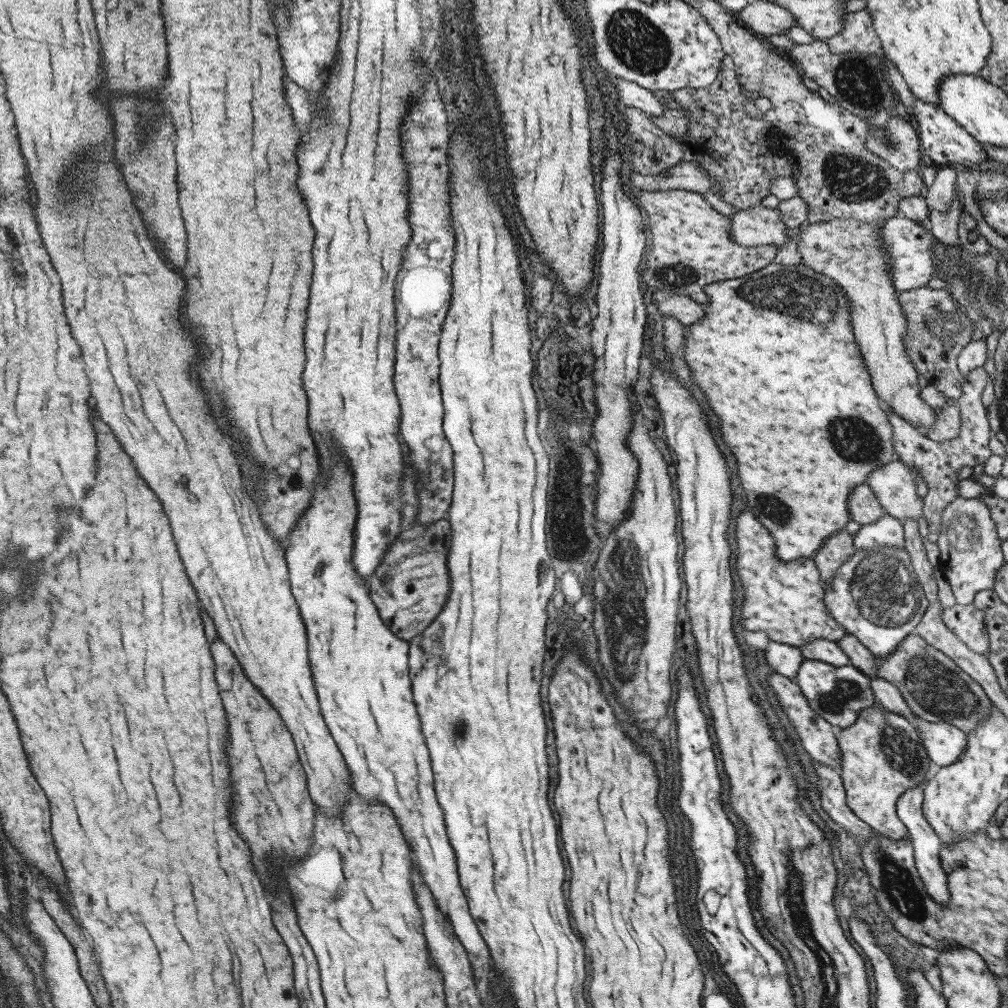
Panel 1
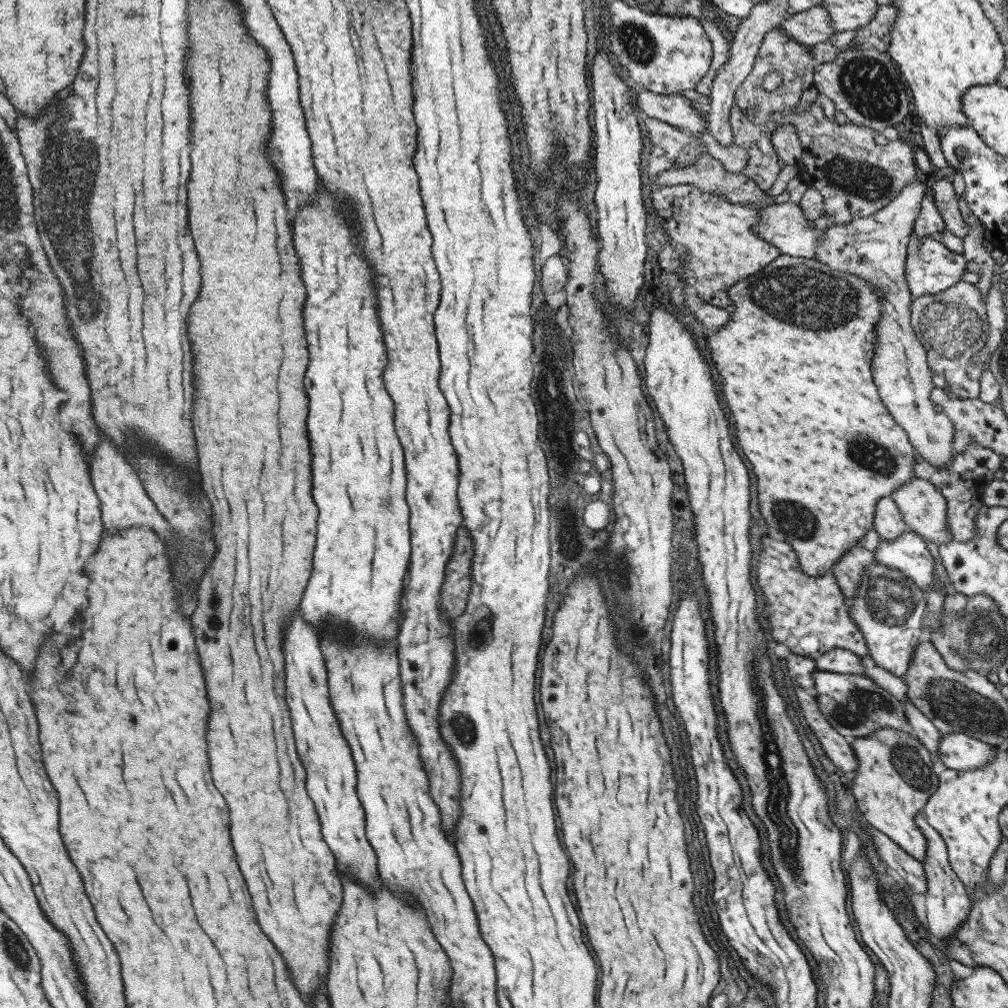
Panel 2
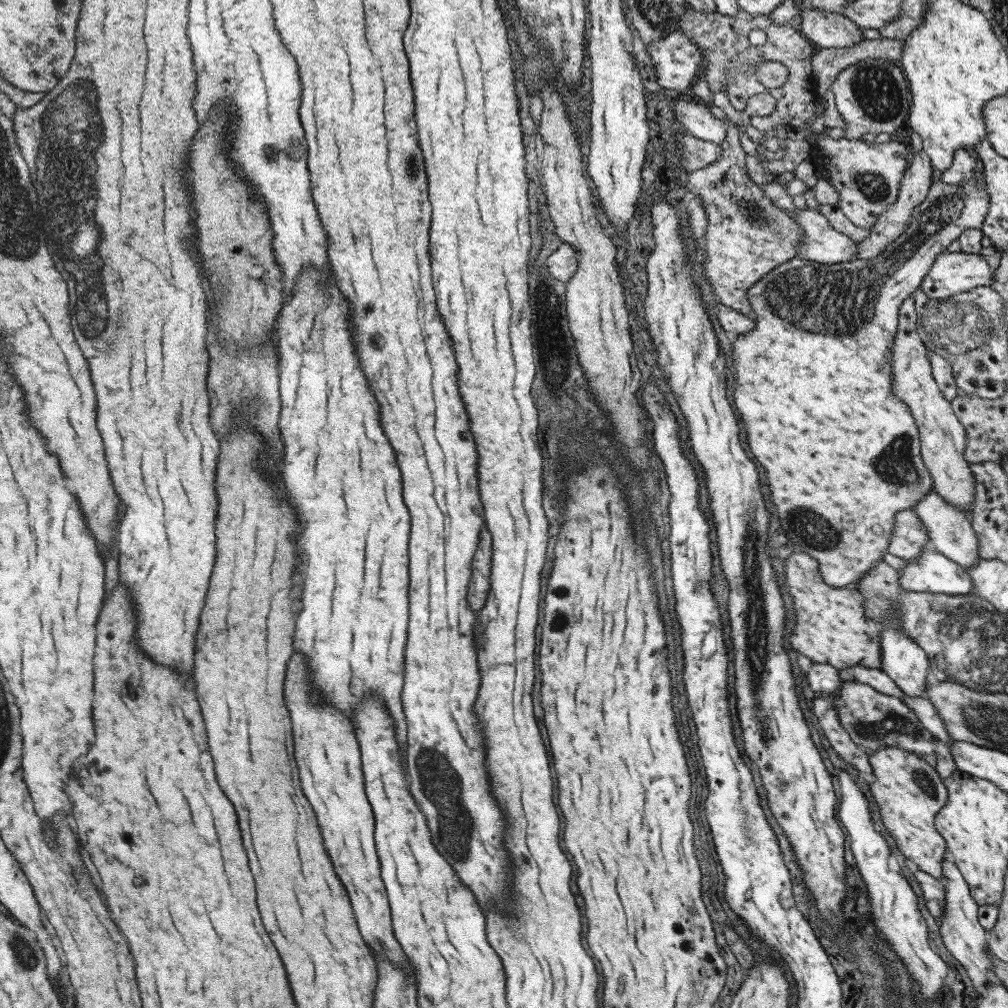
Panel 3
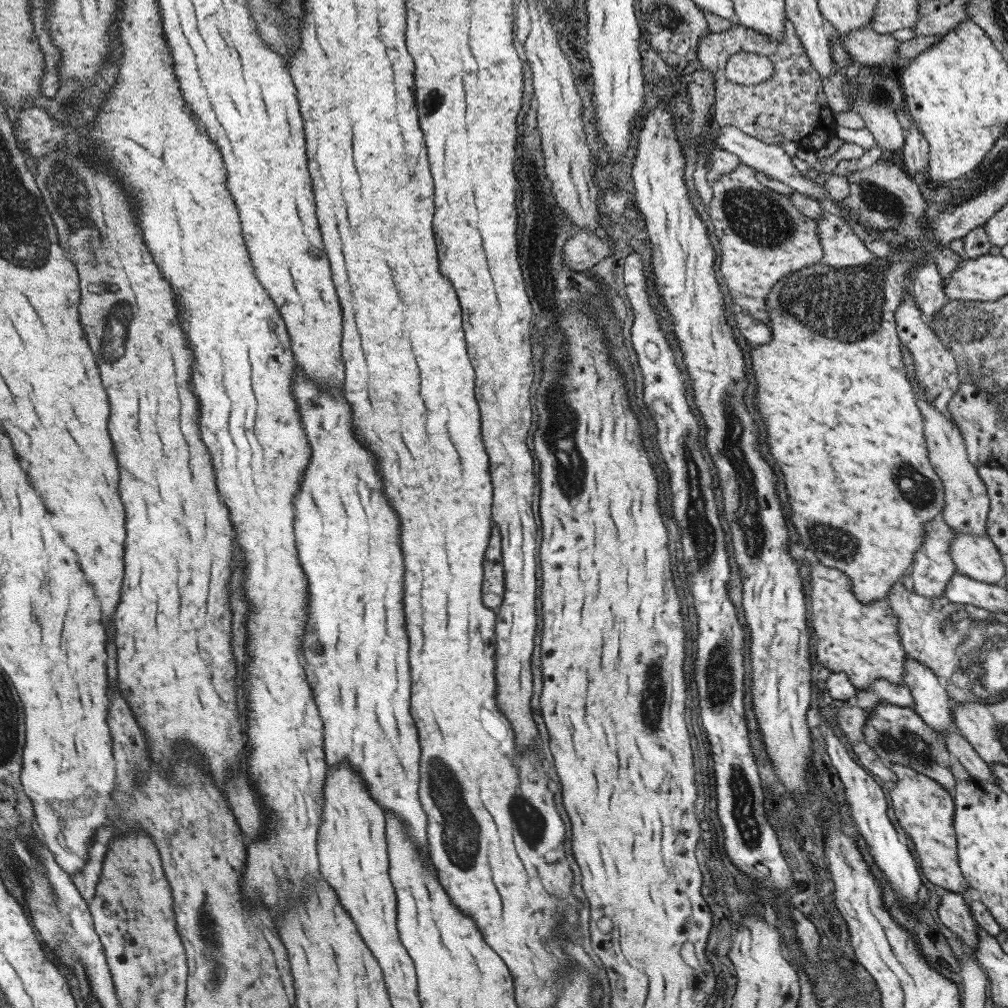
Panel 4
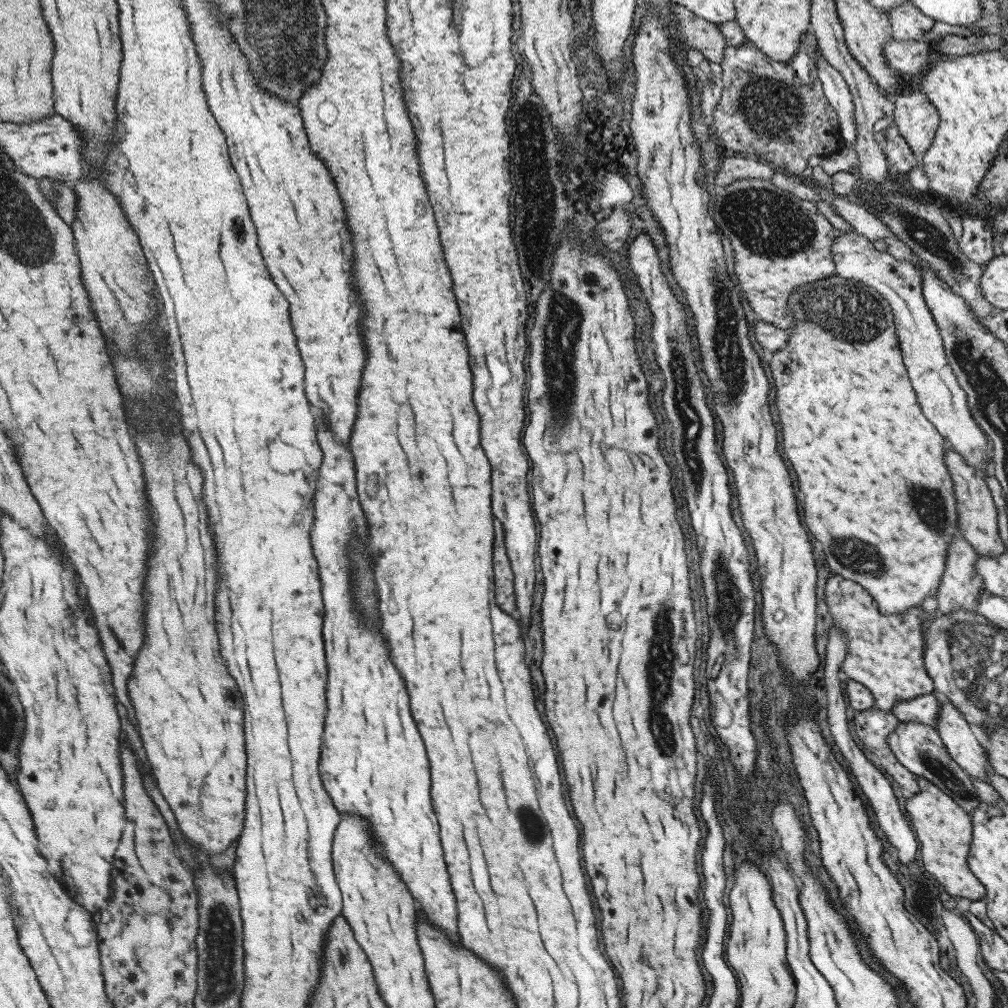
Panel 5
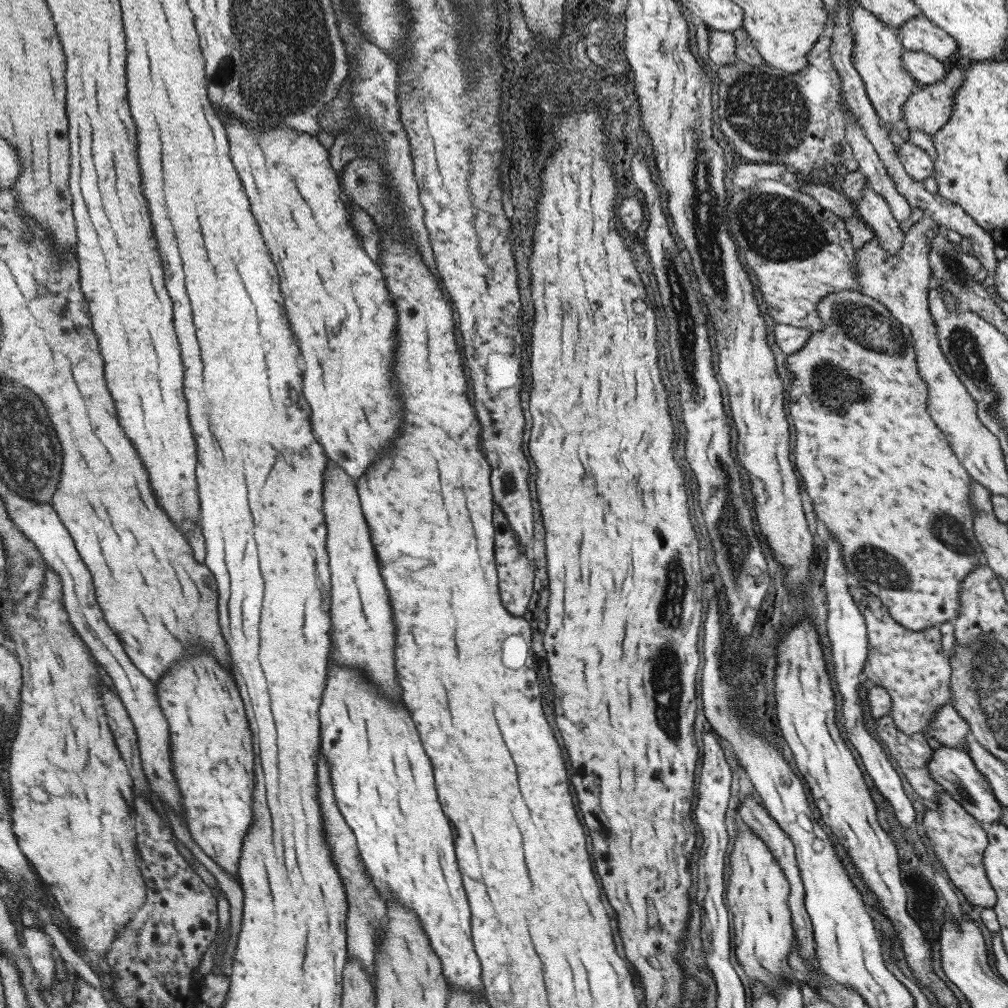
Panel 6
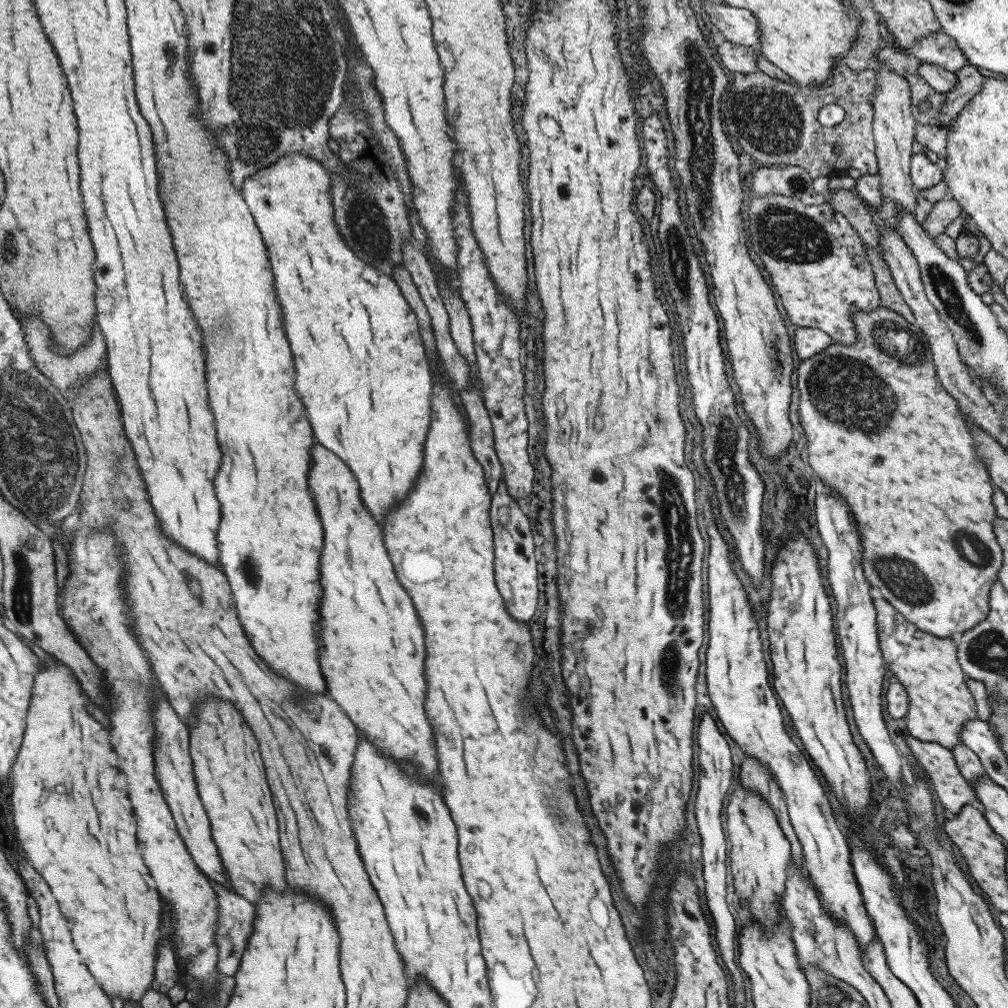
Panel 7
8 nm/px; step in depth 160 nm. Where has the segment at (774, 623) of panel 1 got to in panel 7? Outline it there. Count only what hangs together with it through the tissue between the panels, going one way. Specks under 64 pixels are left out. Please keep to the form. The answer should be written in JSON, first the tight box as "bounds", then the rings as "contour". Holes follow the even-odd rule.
{"bounds":[872,598,977,749],"contour":[[[872,598],[876,610],[881,658],[884,668],[894,674],[907,693],[905,733],[920,742],[933,742],[950,749],[959,741],[961,726],[977,719],[975,702],[963,681],[961,667],[956,659],[956,645],[947,638],[937,638],[917,630],[907,622],[885,599]]]}

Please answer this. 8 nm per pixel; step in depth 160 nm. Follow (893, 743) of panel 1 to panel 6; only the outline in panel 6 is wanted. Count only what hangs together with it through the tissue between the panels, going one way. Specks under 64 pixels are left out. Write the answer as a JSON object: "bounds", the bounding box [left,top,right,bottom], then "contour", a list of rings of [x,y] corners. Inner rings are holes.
{"bounds":[920,792,996,908],"contour":[[[940,792],[937,794],[937,806],[933,810],[926,808],[923,813],[920,834],[931,846],[937,863],[946,872],[956,890],[964,895],[965,900],[975,906],[992,908],[996,901],[996,894],[981,865],[987,844],[987,835],[983,826],[967,814],[960,803],[955,802],[945,792]]]}

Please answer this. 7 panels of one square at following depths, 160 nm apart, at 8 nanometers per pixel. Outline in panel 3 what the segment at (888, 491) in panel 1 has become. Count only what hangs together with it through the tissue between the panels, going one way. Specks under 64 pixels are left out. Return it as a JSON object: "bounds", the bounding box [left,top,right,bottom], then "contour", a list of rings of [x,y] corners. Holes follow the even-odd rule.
{"bounds":[911,491,981,569],"contour":[[[931,491],[923,495],[911,509],[916,514],[917,519],[921,519],[921,525],[925,527],[931,549],[965,569],[981,559],[978,558],[977,539],[973,529],[971,529],[972,524],[965,513],[956,506],[945,502],[935,491]]]}

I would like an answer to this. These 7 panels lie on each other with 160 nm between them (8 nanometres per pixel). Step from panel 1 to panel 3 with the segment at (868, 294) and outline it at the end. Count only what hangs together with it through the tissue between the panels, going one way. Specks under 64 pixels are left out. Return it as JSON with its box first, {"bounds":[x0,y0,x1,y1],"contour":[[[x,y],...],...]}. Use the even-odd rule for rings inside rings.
{"bounds":[856,149,974,512],"contour":[[[923,149],[917,151],[917,153],[909,153],[909,163],[903,176],[900,177],[897,198],[875,219],[873,226],[868,230],[868,236],[861,240],[859,244],[856,244],[858,260],[867,262],[869,259],[882,254],[889,243],[895,241],[907,230],[911,214],[928,195],[930,184],[936,176],[937,173],[930,165],[930,160]],[[912,295],[899,306],[897,321],[890,354],[890,371],[893,374],[891,391],[907,405],[916,424],[920,457],[931,477],[932,490],[963,512],[968,510],[974,495],[973,477],[968,462],[963,458],[965,431],[952,411],[951,402],[943,398],[931,376],[927,350],[916,331]]]}

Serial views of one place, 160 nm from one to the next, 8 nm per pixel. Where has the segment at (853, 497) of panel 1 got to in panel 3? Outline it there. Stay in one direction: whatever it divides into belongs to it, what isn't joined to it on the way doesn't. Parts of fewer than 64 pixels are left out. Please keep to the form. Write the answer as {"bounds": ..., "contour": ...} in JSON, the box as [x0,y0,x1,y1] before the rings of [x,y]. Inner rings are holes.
{"bounds":[886,509,930,561],"contour":[[[912,509],[895,513],[886,552],[897,558],[916,561],[920,550],[925,546],[930,547],[925,527],[921,525],[921,519],[917,519]]]}

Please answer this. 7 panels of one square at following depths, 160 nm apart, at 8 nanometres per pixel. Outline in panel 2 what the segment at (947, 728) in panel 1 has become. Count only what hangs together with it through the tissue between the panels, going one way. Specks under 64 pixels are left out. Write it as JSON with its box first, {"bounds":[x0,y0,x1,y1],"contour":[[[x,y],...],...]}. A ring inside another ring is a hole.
{"bounds":[937,732,995,770],"contour":[[[953,732],[939,740],[937,758],[947,769],[975,770],[993,762],[995,749],[975,738]]]}

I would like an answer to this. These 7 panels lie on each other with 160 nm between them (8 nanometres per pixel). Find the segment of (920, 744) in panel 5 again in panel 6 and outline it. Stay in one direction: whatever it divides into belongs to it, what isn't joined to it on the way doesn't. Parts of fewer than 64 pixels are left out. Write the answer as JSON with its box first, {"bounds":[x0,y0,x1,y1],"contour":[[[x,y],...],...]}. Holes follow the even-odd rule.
{"bounds":[925,745,1001,826],"contour":[[[944,745],[933,749],[931,760],[925,765],[930,777],[937,782],[949,797],[960,803],[961,808],[970,814],[982,826],[989,823],[1000,823],[1001,804],[993,797],[987,781],[979,770],[973,766],[973,760],[962,750],[947,748]]]}

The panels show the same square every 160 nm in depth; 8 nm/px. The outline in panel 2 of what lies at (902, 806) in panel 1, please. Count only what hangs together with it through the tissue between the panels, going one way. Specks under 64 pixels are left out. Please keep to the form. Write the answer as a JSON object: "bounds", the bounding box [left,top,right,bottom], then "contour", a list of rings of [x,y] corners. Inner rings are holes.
{"bounds":[915,812,970,942],"contour":[[[919,812],[915,816],[915,823],[926,840],[925,860],[922,869],[924,872],[926,891],[923,895],[925,902],[925,920],[927,920],[928,932],[936,936],[939,942],[948,941],[948,938],[956,931],[956,928],[965,920],[970,909],[970,898],[965,891],[964,884],[951,870],[947,861],[946,846],[937,831],[931,828]]]}

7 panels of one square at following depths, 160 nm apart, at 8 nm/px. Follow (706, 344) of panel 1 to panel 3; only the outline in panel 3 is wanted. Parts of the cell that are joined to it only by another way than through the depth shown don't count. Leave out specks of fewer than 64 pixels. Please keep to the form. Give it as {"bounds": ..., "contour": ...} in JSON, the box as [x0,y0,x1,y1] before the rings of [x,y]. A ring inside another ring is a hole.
{"bounds":[730,175,988,588],"contour":[[[970,175],[953,185],[947,185],[936,177],[930,184],[928,195],[916,208],[917,225],[908,226],[907,230],[895,241],[889,243],[883,253],[877,257],[867,262],[855,259],[840,264],[818,264],[799,257],[791,258],[789,262],[777,265],[777,268],[761,276],[757,283],[746,290],[749,307],[751,311],[754,311],[752,315],[754,328],[746,333],[730,336],[731,364],[733,364],[733,382],[735,382],[733,394],[731,394],[733,406],[745,428],[749,450],[753,458],[759,462],[759,466],[765,470],[765,484],[769,490],[773,510],[780,520],[780,527],[784,530],[783,534],[794,549],[802,550],[817,561],[818,573],[823,582],[832,587],[855,588],[856,582],[860,581],[860,578],[864,577],[864,574],[876,565],[876,562],[883,561],[881,554],[886,551],[895,513],[911,509],[923,495],[933,491],[931,477],[920,457],[916,424],[907,405],[891,391],[893,382],[893,374],[890,371],[891,347],[897,328],[899,306],[918,289],[925,274],[928,274],[929,268],[935,262],[937,254],[946,250],[961,231],[982,227],[988,206],[988,194],[984,191],[984,182],[980,180],[980,175]]]}

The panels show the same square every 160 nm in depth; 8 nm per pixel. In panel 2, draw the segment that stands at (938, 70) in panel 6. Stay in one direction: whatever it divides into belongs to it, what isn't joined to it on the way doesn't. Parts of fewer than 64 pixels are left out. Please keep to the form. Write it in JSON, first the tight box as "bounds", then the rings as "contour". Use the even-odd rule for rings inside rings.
{"bounds":[777,4,837,47],"contour":[[[818,4],[788,16],[777,28],[799,45],[808,47],[825,43],[837,33],[830,25],[827,11]]]}

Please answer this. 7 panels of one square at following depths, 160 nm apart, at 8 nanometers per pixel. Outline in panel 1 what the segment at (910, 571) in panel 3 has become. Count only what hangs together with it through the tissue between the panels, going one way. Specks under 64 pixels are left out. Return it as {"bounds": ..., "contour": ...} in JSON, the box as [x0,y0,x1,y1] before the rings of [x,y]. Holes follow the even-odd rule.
{"bounds":[852,513,904,550],"contour":[[[881,513],[881,518],[871,524],[861,525],[852,536],[855,549],[871,550],[875,547],[899,547],[904,549],[904,532],[901,521],[890,514]]]}

